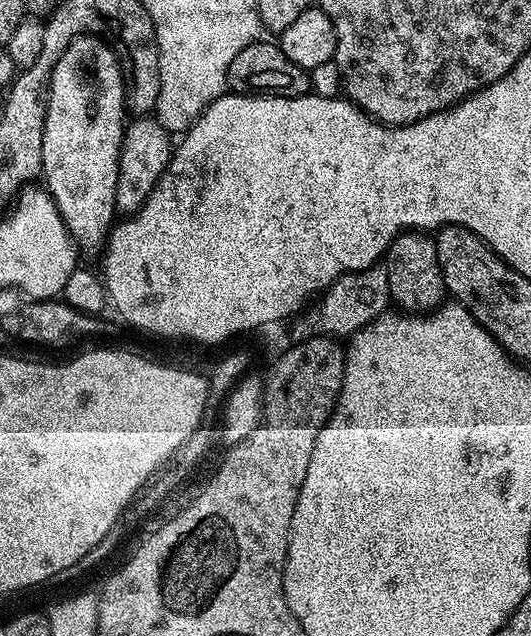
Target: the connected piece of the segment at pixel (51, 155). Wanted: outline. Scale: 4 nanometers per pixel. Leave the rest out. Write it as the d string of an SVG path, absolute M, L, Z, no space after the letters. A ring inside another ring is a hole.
M83 33L75 35L73 41L71 41L68 45L68 49L64 49L64 53L60 53L60 57L52 69L50 82L44 96L46 101L46 116L42 122L42 153L40 156L40 162L42 162L42 175L46 178L46 183L44 182L45 190L49 191L50 196L54 198L54 204L58 206L58 211L62 214L62 220L66 222L66 227L69 228L71 234L77 239L77 242L82 245L85 245L85 243L98 242L98 244L101 244L103 240L107 238L108 232L111 230L112 224L115 222L118 162L120 161L120 149L122 148L122 135L126 131L126 125L128 122L128 108L126 105L126 77L124 74L123 64L120 62L119 52L117 50L114 52L104 40L97 39L94 35L97 34ZM86 86L90 86L90 92L86 92L85 89L82 88Z

